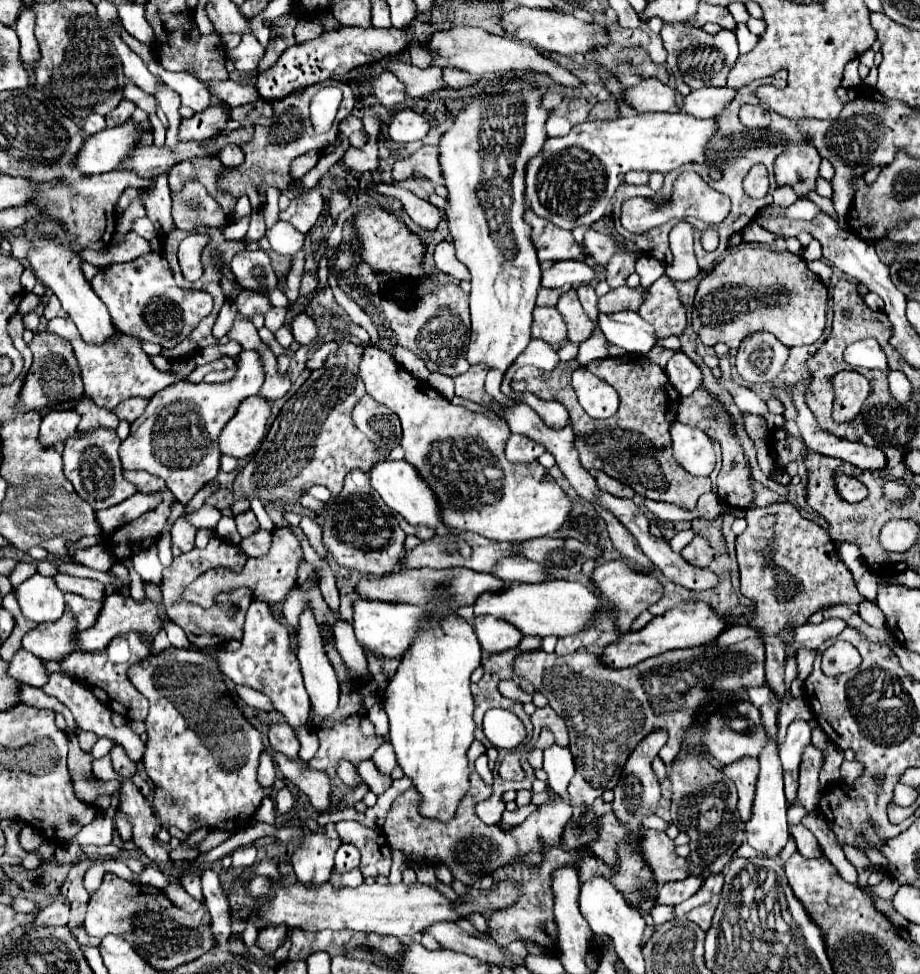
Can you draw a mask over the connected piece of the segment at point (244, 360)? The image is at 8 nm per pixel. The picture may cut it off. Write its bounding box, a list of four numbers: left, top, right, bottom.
[118,352,264,504]

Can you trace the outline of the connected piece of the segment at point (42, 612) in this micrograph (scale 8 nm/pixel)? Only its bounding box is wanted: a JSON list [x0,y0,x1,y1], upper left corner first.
[14,574,64,622]

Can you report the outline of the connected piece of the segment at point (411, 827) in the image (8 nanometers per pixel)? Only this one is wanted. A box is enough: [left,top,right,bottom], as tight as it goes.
[382,772,572,884]

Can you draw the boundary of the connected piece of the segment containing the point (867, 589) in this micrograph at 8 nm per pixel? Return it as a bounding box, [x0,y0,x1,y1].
[858,570,878,604]

